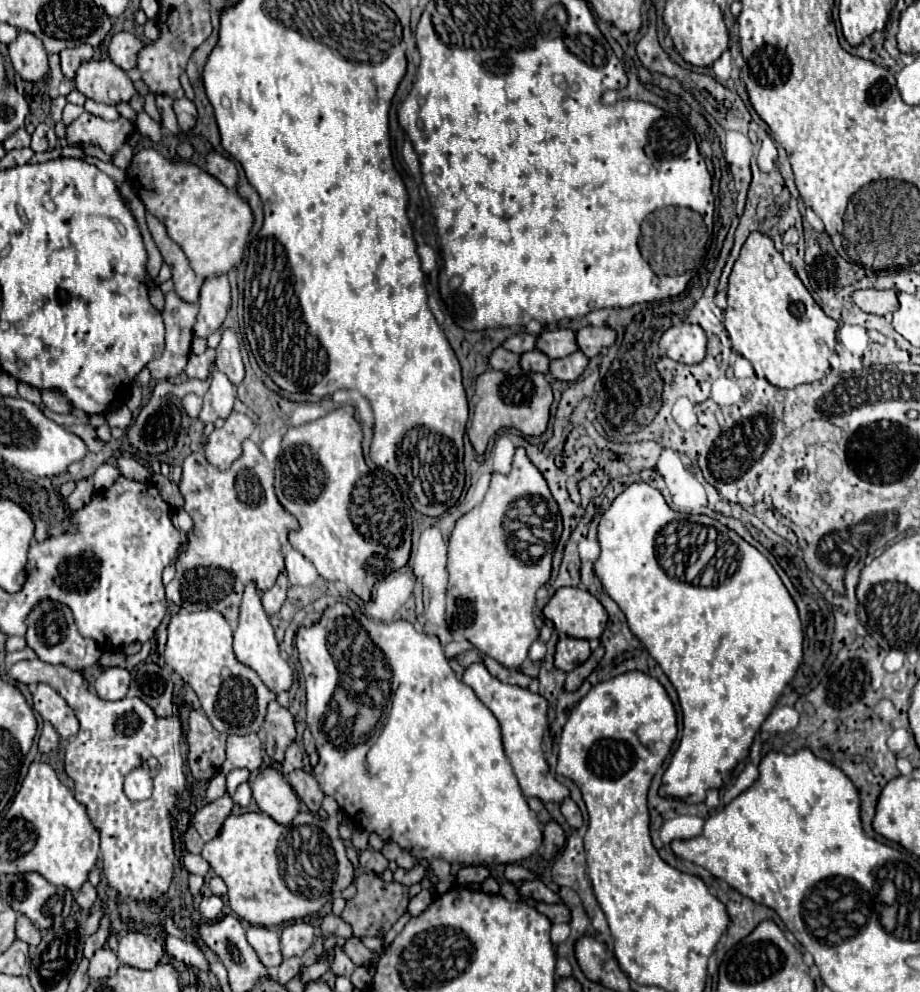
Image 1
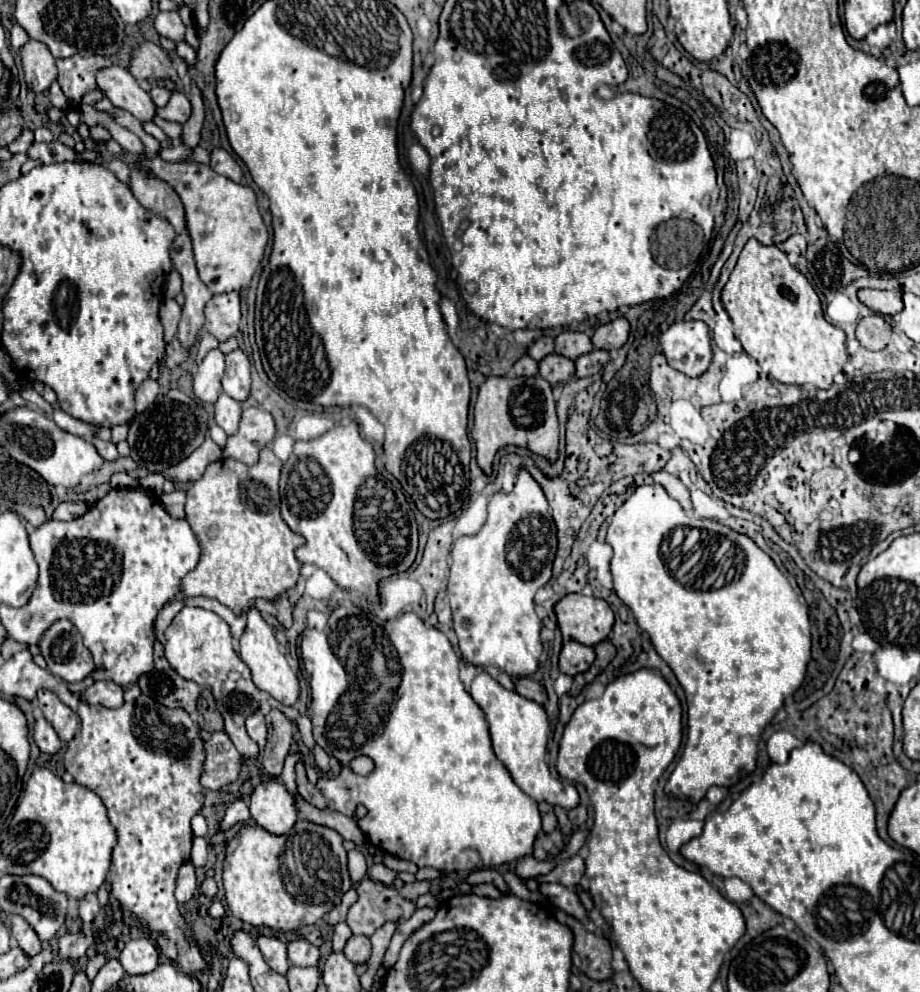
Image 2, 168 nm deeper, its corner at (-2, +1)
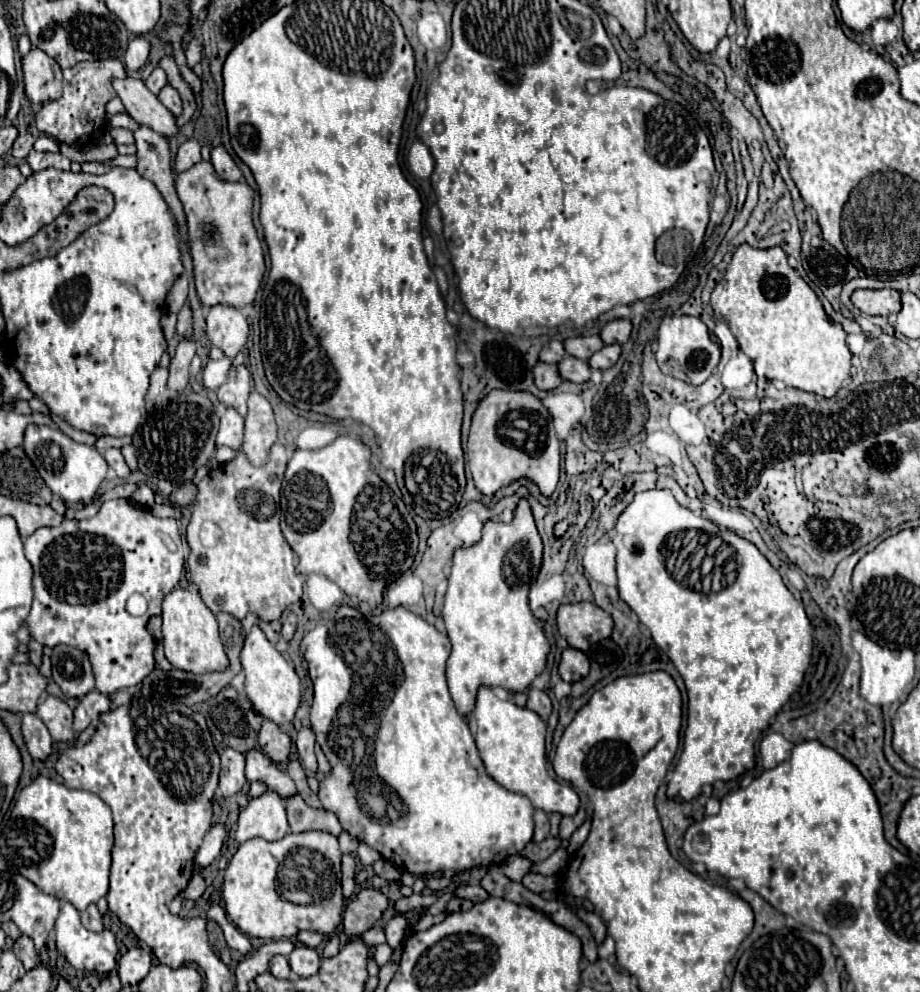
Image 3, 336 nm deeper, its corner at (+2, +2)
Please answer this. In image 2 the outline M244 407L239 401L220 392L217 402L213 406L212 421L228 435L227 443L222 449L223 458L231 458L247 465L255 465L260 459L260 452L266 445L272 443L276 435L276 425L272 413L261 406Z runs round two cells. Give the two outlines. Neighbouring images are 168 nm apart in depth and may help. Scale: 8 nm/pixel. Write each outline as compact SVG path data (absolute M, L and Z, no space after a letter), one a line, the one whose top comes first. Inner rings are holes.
M220 392L217 402L212 406L212 421L219 425L228 436L237 434L244 405L226 393Z
M252 404L254 407L243 407L239 429L237 434L227 436L227 443L222 449L223 458L231 458L247 465L255 465L260 459L260 452L266 445L272 443L276 435L276 425L272 413L261 406Z

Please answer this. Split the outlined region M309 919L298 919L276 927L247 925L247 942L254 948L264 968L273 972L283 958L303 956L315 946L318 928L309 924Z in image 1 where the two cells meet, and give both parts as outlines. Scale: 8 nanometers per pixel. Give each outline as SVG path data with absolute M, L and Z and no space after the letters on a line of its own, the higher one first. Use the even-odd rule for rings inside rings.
M298 919L288 924L283 924L280 928L280 945L282 956L299 957L303 956L309 949L315 946L318 936L318 928L309 924L309 919Z
M247 925L247 942L254 948L264 968L273 972L283 961L280 930L276 927Z

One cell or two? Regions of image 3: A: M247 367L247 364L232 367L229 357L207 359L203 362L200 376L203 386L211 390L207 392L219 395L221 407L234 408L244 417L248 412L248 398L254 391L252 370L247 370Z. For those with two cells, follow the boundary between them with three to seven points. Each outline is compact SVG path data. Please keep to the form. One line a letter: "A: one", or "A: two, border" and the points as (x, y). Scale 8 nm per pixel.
A: two, border (232, 367), (227, 373), (225, 380), (214, 393)

